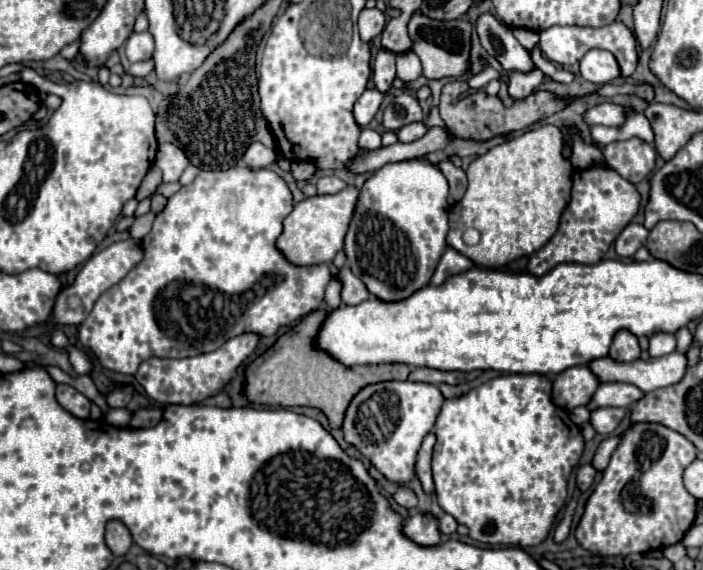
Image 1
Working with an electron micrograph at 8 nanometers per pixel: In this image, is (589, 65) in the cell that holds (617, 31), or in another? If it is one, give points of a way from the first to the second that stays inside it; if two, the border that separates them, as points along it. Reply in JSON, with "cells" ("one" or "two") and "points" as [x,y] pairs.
{"cells":"two","points":[[579,62],[584,57],[584,54],[591,49],[609,50],[614,54],[620,65],[621,76]]}

